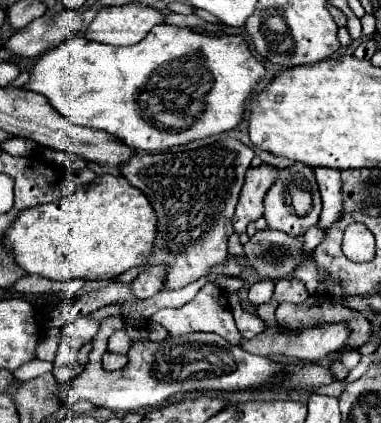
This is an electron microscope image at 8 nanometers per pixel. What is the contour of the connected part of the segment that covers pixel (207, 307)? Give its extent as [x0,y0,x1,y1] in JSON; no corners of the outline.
[151,282,241,344]

